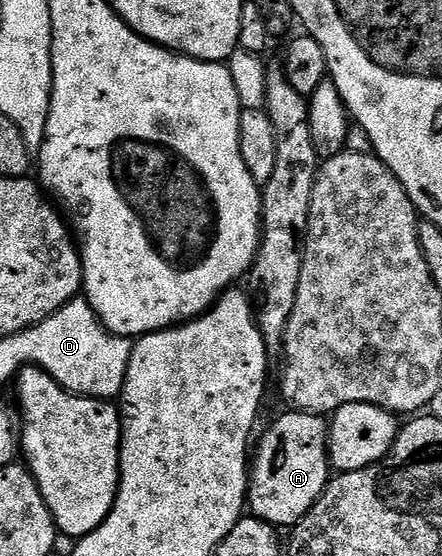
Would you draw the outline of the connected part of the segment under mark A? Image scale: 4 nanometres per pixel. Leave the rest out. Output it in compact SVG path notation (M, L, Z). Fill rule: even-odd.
M288 409L287 414L283 414L267 431L263 434L263 439L259 442L259 447L254 447L253 450L253 465L249 470L249 510L252 515L256 518L260 518L262 522L267 522L271 526L276 528L282 528L282 526L287 526L286 528L294 528L297 523L303 519L308 512L313 508L313 504L317 504L317 500L325 492L328 482L331 481L333 477L333 471L331 469L331 460L327 457L327 431L329 429L329 422L326 417L320 416L318 414L306 414L304 410L293 410Z

